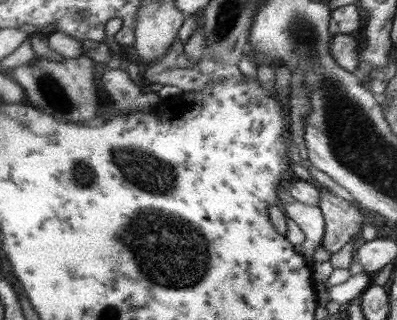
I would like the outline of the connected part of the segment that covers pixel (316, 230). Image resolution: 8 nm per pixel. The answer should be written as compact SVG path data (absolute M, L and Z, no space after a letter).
M295 201L281 205L288 218L295 221L304 232L305 240L301 248L304 259L313 263L313 253L318 245L322 245L325 232L325 219L321 209L316 205L306 205Z

